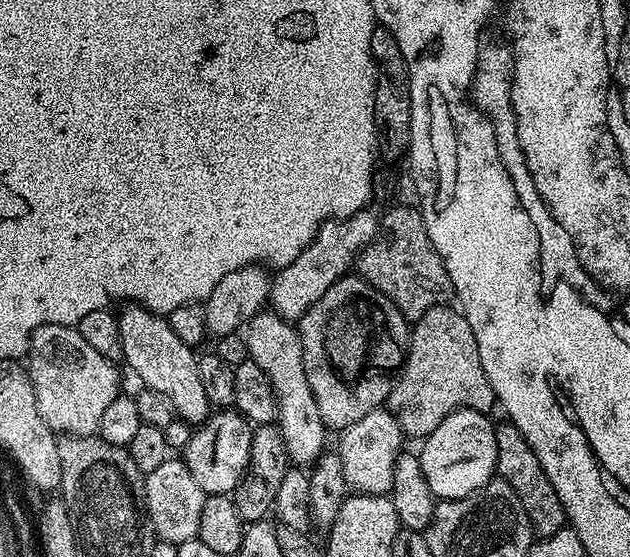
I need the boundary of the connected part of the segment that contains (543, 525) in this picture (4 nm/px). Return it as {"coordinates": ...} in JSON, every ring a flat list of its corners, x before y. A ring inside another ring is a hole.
{"coordinates":[[508,420,502,423,502,426,498,425,493,432,497,449,496,477,509,482,511,488,515,488,515,496,519,496,523,504,523,512,527,512,534,535,538,539,549,538,555,532,566,529,567,526,565,509,559,500,559,492,555,492,551,480,547,480,547,472,543,472,543,464,539,464,539,456,531,452,531,444,523,440,519,428,515,428]]}

